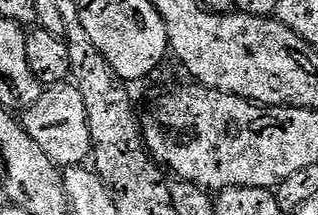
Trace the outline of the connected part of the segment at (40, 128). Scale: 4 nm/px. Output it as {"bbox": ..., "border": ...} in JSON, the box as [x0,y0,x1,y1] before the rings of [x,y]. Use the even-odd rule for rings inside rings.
{"bbox":[22,83,91,167],"border":[[[73,83],[49,86],[39,95],[36,103],[23,112],[22,124],[32,139],[59,167],[81,166],[91,156],[88,111],[84,107],[78,86]]]}

